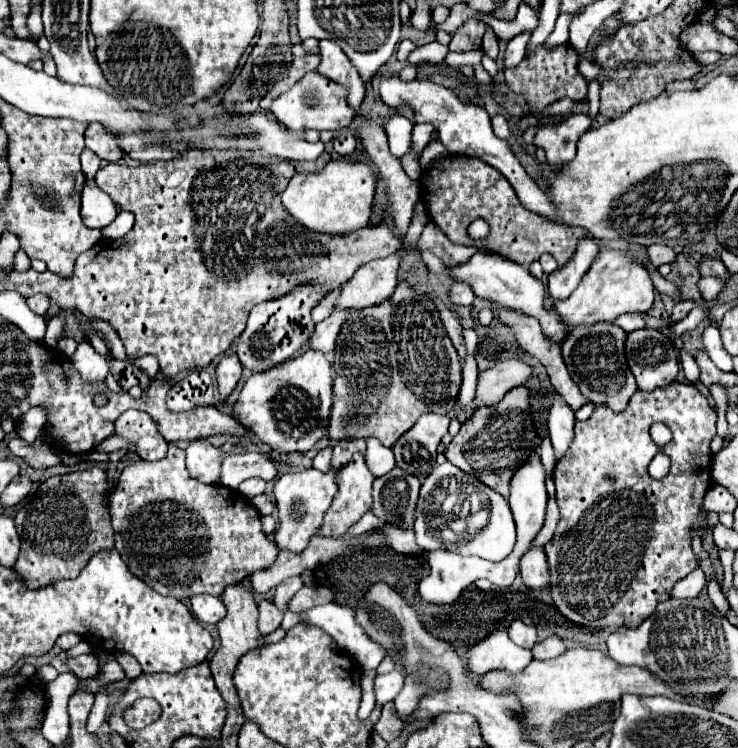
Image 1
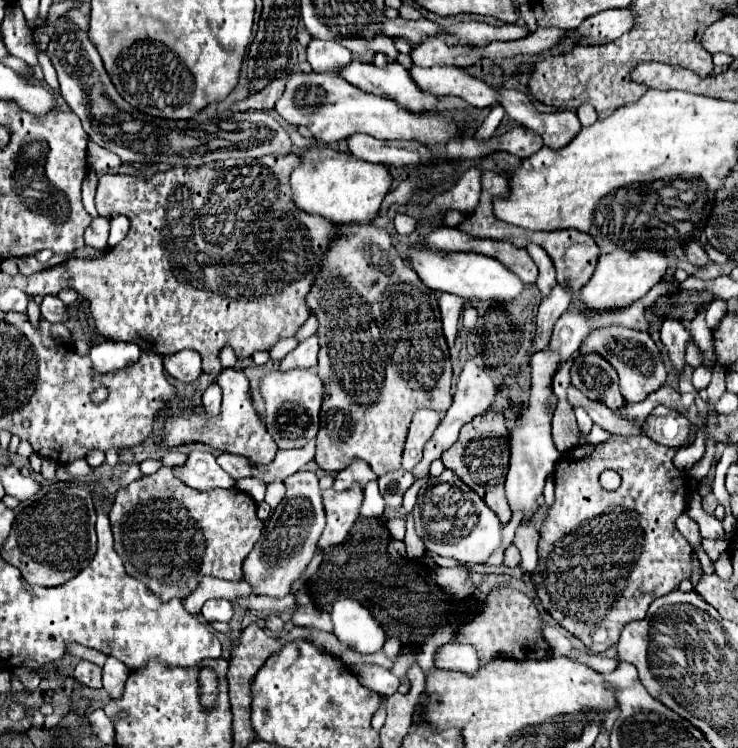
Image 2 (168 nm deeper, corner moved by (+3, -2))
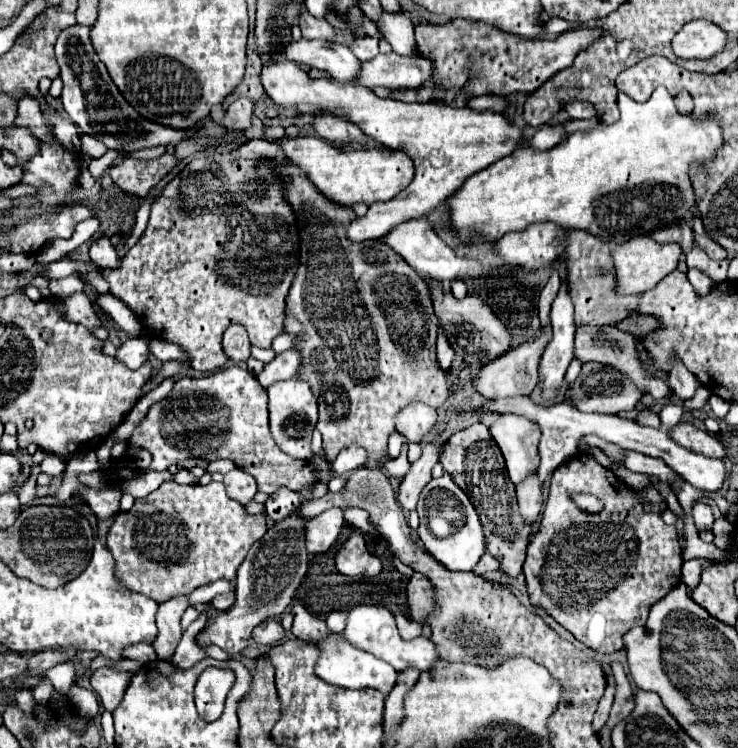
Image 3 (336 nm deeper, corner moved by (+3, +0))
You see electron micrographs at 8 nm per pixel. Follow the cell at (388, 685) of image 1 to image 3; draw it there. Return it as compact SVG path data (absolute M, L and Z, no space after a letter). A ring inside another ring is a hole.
M328 634L320 642L316 642L316 646L320 650L320 658L314 664L314 672L318 674L318 678L326 680L332 686L340 686L340 688L374 688L374 690L380 690L386 696L392 690L392 686L396 684L398 672L388 662L376 658L370 652L358 650L356 646L346 642L346 638L342 634Z

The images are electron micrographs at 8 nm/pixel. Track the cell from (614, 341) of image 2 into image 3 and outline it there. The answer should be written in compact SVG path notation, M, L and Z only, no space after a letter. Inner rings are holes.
M578 326L574 352L576 352L576 358L580 358L582 362L600 362L600 364L610 364L610 366L618 368L620 372L628 374L640 390L646 390L654 398L670 398L672 396L672 390L662 380L650 378L642 370L642 360L640 360L638 350L636 350L634 336L618 330L616 326Z

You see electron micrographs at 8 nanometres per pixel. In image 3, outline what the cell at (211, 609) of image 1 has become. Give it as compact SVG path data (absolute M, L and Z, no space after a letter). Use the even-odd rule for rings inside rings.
M226 592L226 594L218 594L214 600L212 600L212 608L222 612L222 610L228 610L236 600L236 594L234 592Z

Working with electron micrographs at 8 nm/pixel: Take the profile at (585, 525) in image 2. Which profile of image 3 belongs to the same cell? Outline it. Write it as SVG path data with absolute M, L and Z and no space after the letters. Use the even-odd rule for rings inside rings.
M580 452L562 464L552 474L550 496L542 514L538 532L528 544L528 556L524 562L526 588L530 604L544 608L560 626L564 626L576 640L600 654L614 654L624 648L624 634L634 626L646 624L650 608L660 602L680 580L682 546L674 526L666 526L662 512L666 508L664 498L656 488L646 488L650 504L642 504L630 486L614 476L612 470L600 466L592 456ZM572 492L594 494L604 502L604 512L584 514L570 500Z

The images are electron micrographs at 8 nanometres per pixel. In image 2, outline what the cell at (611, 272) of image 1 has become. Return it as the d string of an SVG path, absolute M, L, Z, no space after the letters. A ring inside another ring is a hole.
M614 250L610 254L600 254L594 276L582 286L580 302L596 312L624 308L640 298L644 298L650 288L662 280L668 270L668 262L660 252L654 250Z

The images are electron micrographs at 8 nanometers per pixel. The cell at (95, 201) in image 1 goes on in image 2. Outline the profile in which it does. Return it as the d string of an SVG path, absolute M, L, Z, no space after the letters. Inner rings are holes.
M94 216L92 222L90 222L90 226L88 226L86 232L84 232L86 246L92 246L92 248L106 248L108 230L110 230L110 218Z

